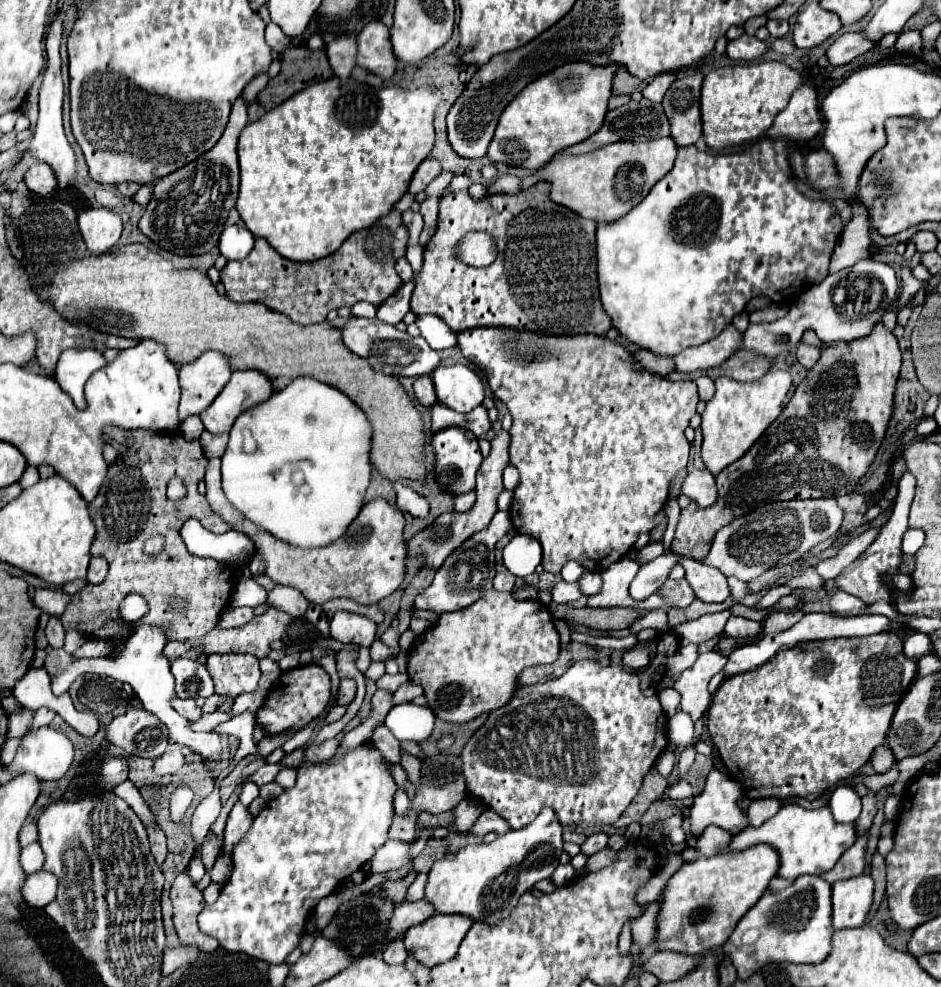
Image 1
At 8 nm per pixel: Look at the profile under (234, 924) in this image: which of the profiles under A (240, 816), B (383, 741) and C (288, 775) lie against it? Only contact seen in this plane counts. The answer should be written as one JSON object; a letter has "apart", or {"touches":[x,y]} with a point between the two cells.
{"A":{"touches":[242,837]},"B":{"touches":[378,751]},"C":{"touches":[295,782]}}

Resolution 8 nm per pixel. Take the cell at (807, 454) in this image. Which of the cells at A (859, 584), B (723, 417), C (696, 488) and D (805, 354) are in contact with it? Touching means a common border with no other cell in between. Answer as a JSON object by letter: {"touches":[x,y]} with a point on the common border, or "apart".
{"A":"apart","B":{"touches":[753,443]},"C":{"touches":[713,502]},"D":{"touches":[817,360]}}

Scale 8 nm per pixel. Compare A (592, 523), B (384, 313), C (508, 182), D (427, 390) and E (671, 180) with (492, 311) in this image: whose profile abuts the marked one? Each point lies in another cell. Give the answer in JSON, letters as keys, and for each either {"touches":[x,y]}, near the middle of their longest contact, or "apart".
{"A":{"touches":[532,331]},"B":{"touches":[411,293]},"C":{"touches":[505,193]},"D":"apart","E":{"touches":[597,280]}}

